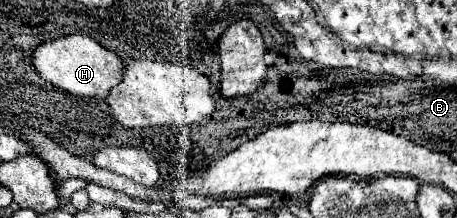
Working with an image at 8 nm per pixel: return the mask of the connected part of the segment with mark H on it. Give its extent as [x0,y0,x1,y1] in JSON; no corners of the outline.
[33,34,124,98]

